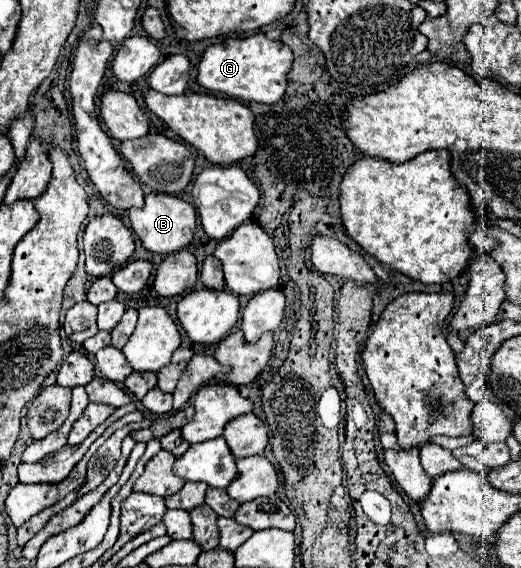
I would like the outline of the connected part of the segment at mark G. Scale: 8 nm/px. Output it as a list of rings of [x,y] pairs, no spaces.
[[[261,32],[245,38],[227,38],[205,48],[197,68],[197,82],[211,92],[221,92],[245,102],[275,104],[285,94],[287,72],[291,64],[293,52],[289,46],[279,40],[269,40]]]

